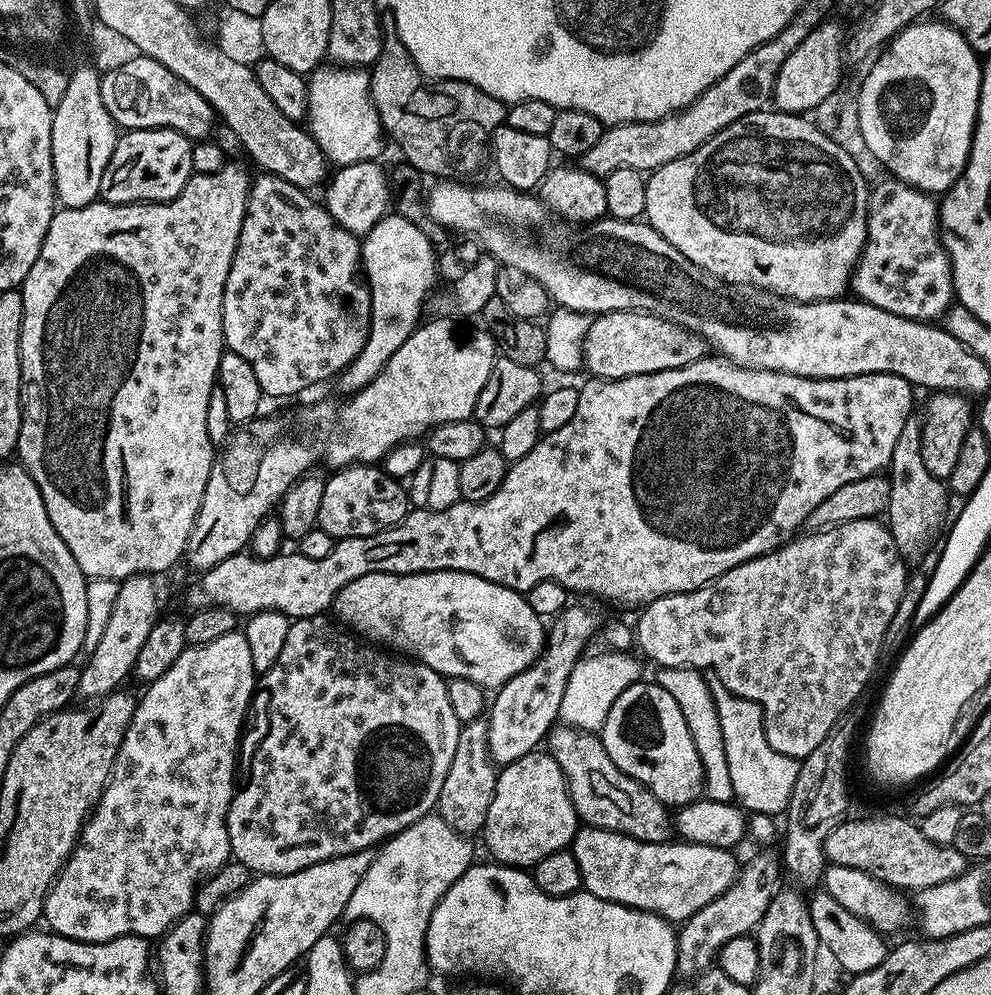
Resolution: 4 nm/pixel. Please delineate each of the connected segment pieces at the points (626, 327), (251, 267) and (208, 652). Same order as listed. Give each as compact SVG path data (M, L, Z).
M606 312L597 315L584 336L584 363L593 377L617 380L638 374L674 370L705 359L706 342L696 332L649 312Z
M260 174L251 181L248 189L248 209L244 211L242 230L238 238L238 246L234 254L234 262L230 274L226 274L226 290L222 302L222 326L224 327L224 343L227 351L242 354L250 366L254 366L254 374L258 377L258 386L262 386L265 397L271 396L296 396L303 388L312 388L323 380L331 381L339 374L362 350L368 337L372 303L368 297L367 283L362 282L362 261L360 258L361 241L353 232L346 230L334 222L323 203L311 200L309 193L303 188L294 186L277 176Z
M237 630L214 642L185 647L184 652L178 654L176 661L170 666L170 670L166 670L145 687L148 689L145 690L144 697L139 697L132 720L122 738L122 746L112 767L112 777L100 795L100 801L84 821L84 829L80 832L76 849L68 855L63 870L57 874L51 890L48 891L48 897L44 900L43 919L48 920L47 927L51 931L71 940L84 940L88 944L101 944L119 936L159 938L173 928L187 912L193 911L198 885L213 876L223 864L229 863L232 856L228 811L232 798L238 791L236 751L240 748L240 731L244 728L244 715L248 712L248 703L252 700L252 691L256 684L258 688L258 674L254 670L253 660L250 659L250 642L246 642L243 631Z

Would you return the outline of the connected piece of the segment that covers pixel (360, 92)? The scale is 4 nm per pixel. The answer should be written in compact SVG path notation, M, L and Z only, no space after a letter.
M330 66L328 68L328 70L326 68L316 69L311 73L308 80L306 124L309 132L323 151L325 159L337 167L352 165L354 162L376 160L382 150L382 142L384 143L384 131L369 90L371 75L365 69L342 68L339 66Z

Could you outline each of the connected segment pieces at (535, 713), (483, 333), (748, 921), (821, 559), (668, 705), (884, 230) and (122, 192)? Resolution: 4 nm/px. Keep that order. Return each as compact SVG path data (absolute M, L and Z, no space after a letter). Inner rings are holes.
M569 603L568 607L551 621L546 632L543 652L531 666L514 674L501 688L495 689L486 712L488 749L492 763L497 766L518 762L526 754L537 751L542 741L560 720L562 696L566 691L571 671L585 655L584 647L601 631L602 617L588 604Z
M435 318L427 324L421 323L416 331L410 333L406 338L406 342L402 342L402 346L398 346L398 350L394 350L394 354L386 362L384 369L380 371L372 379L372 381L360 388L358 391L345 395L344 400L320 400L317 404L312 404L309 408L296 408L293 412L284 412L281 416L267 416L261 415L255 420L248 421L247 424L237 427L235 431L228 437L226 443L223 445L222 451L219 453L218 459L213 463L212 473L206 482L206 494L202 494L202 506L196 515L196 521L192 527L192 533L188 539L188 551L186 553L186 564L192 568L200 568L199 570L207 570L214 567L218 562L222 562L226 558L243 553L249 547L253 534L258 530L261 522L269 519L268 512L279 505L280 499L285 496L290 490L290 486L295 484L302 476L309 475L313 471L315 464L329 464L329 469L335 470L338 468L347 468L350 464L371 464L375 465L377 462L383 461L384 457L389 452L393 451L403 440L408 440L411 436L423 437L429 430L438 427L440 424L446 422L458 422L459 420L473 419L476 411L476 403L478 402L478 394L482 394L482 386L486 386L486 378L490 378L490 370L496 365L498 359L498 349L495 340L492 339L492 333L480 328L463 328L463 323L457 322L452 318Z
M756 856L739 869L736 881L714 902L706 902L689 920L679 925L676 933L676 976L695 978L709 971L717 963L720 948L730 938L747 936L759 928L770 902L781 887L782 864L772 856Z
M869 518L835 524L832 528L812 530L807 534L809 536L797 535L775 550L766 552L762 556L755 556L753 560L748 560L737 568L731 568L729 572L723 572L718 579L710 584L705 584L698 590L670 594L657 600L651 600L649 604L643 605L642 611L639 613L641 616L637 618L636 622L634 621L635 647L639 650L641 648L656 663L654 665L660 668L695 668L699 670L709 668L716 675L715 679L718 683L726 686L726 690L730 690L735 696L741 696L760 705L760 709L764 712L766 742L770 742L770 746L774 746L774 750L778 750L778 754L797 758L803 758L810 754L830 733L840 716L848 712L854 705L852 703L863 694L868 679L876 672L876 663L882 660L882 640L890 620L894 618L895 611L898 610L902 593L902 576L900 578L902 557L896 548L894 538L879 519Z
M639 682L630 685L610 706L598 735L614 766L649 788L666 806L701 799L706 788L703 763L678 702L660 684Z
M884 178L880 185L871 189L868 198L868 237L864 243L864 249L860 255L860 260L852 269L850 288L855 299L865 300L868 304L878 306L882 310L890 310L890 314L898 314L902 318L911 320L922 320L925 322L936 322L947 313L954 303L954 293L952 290L952 264L948 261L948 251L944 249L944 243L940 241L940 206L935 195L923 192L917 188L912 188L908 184L902 183L895 178Z
M138 128L125 131L116 141L114 154L106 166L106 174L102 174L102 186L100 187L99 199L106 204L139 204L141 202L163 202L172 200L183 190L188 179L194 175L192 170L192 146L193 141L187 140L181 132L176 132L172 128Z

